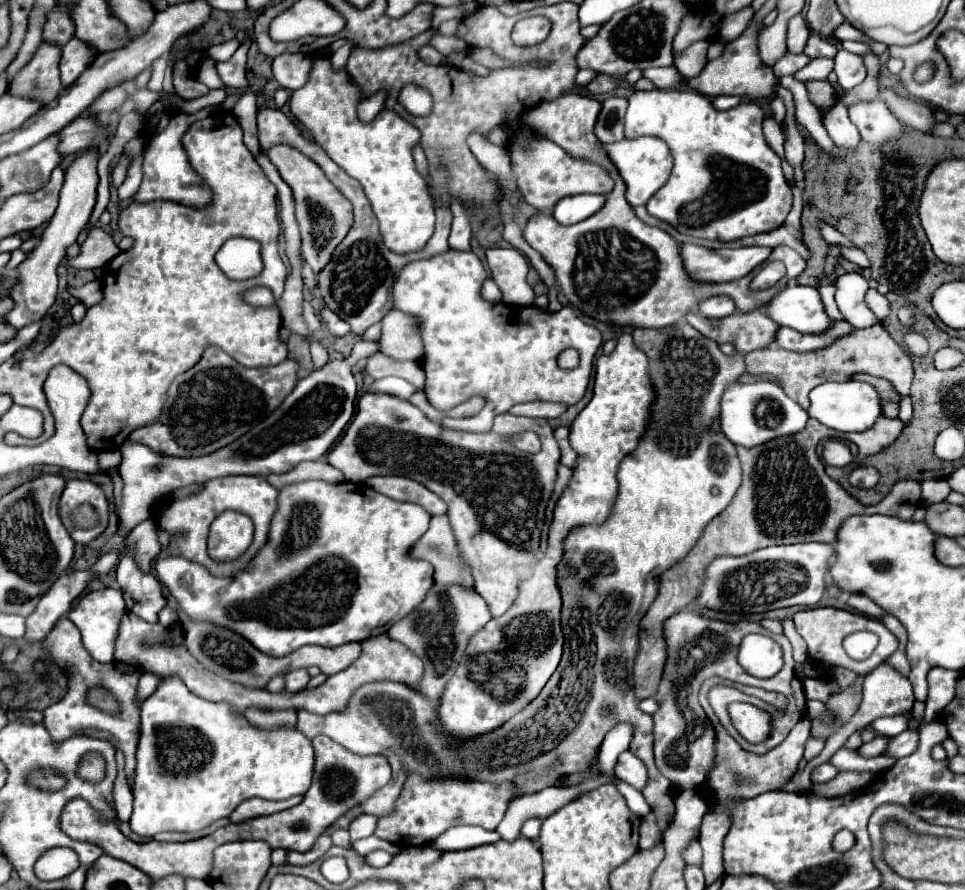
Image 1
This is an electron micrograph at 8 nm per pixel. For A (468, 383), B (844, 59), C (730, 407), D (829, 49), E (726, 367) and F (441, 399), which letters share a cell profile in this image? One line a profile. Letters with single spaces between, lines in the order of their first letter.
A F
B
C
D
E

